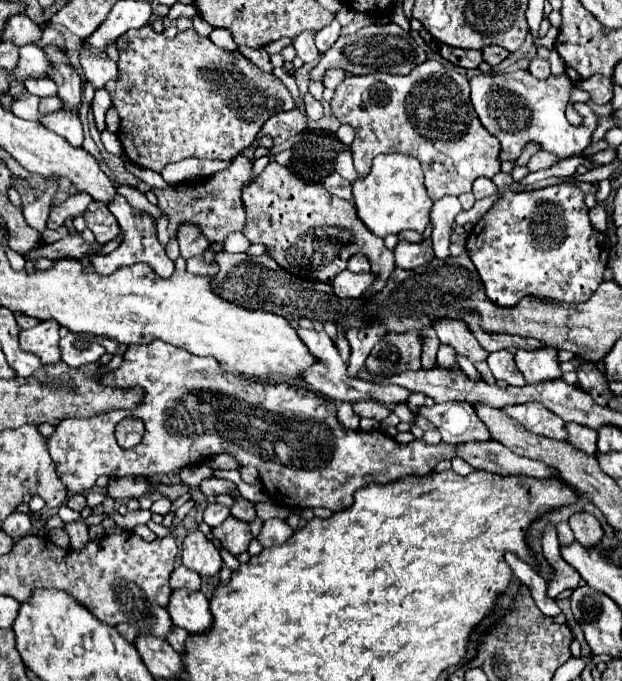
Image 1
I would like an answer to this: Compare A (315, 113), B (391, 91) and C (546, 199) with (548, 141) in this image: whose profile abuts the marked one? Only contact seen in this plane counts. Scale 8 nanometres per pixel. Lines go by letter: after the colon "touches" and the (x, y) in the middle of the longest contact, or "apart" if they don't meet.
A: apart
B: touches (481, 123)
C: apart

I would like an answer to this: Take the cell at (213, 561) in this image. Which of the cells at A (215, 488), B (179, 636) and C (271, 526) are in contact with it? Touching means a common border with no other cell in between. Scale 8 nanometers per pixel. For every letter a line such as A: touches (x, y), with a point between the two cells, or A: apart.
A: apart
B: apart
C: apart

